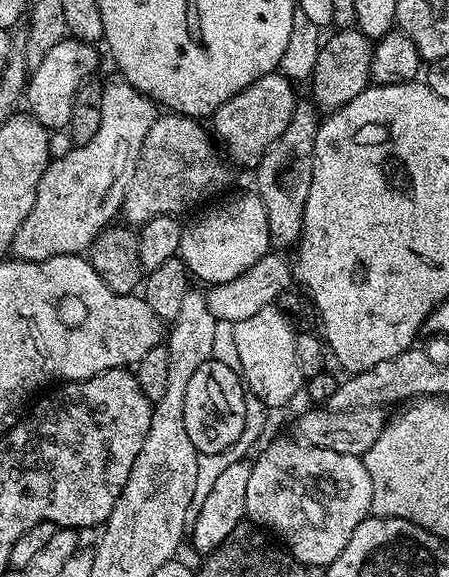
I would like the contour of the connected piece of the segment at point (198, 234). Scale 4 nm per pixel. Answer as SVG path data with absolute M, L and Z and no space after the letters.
M249 190L220 200L210 203L198 220L186 223L179 238L179 255L185 263L185 269L189 271L190 277L197 279L198 276L205 286L239 278L239 274L255 266L259 258L268 256L271 251L267 209L263 206L263 198L259 198L256 191Z

